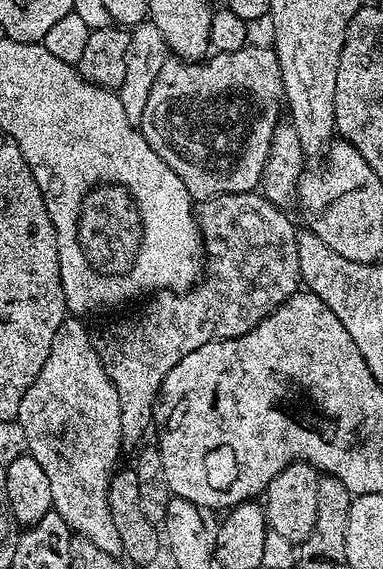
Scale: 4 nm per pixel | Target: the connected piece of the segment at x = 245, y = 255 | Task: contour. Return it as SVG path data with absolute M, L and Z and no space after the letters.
M259 192L217 194L214 198L204 199L196 207L195 213L203 243L203 277L200 281L184 292L154 293L142 310L92 335L95 352L111 384L115 386L115 392L119 394L121 436L126 443L139 441L145 429L151 426L163 380L167 372L183 360L183 356L195 352L195 348L203 348L203 344L208 342L243 336L255 328L255 324L262 322L276 306L298 293L302 285L297 248L298 227L293 227L286 211L272 206Z

